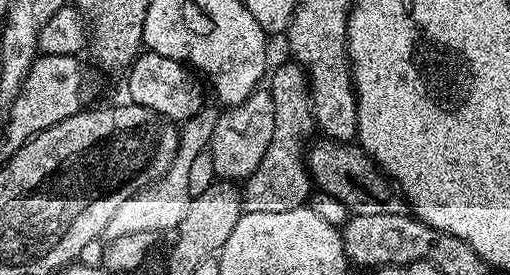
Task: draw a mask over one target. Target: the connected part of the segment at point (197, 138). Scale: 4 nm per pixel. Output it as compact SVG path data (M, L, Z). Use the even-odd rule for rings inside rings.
M197 114L179 125L180 149L176 152L174 162L168 167L166 174L160 177L151 188L143 188L141 192L126 198L126 202L122 202L122 207L109 219L106 230L102 230L100 240L104 244L114 242L116 238L123 238L126 234L142 234L143 232L155 234L155 232L168 231L171 233L179 229L182 218L186 218L186 210L192 201L188 178L190 166L194 156L207 149L216 125L215 115L203 116Z

